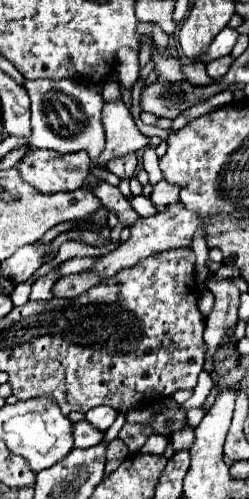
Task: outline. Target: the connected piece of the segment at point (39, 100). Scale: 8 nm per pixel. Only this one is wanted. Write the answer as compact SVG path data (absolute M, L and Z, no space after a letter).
M35 79L25 81L23 87L31 97L31 135L27 137L31 147L53 149L59 153L87 151L91 157L91 169L100 180L118 186L120 179L106 169L99 169L98 159L105 149L105 133L101 127L103 95L97 93L95 85L81 83L75 79Z

